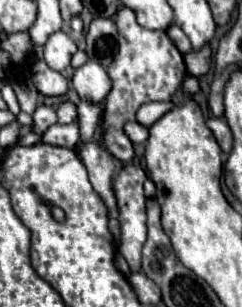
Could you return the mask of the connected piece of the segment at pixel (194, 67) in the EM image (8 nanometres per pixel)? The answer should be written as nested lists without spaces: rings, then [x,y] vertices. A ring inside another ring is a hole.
[[[210,45],[202,47],[200,51],[186,53],[184,63],[186,63],[186,69],[188,69],[190,75],[194,75],[194,77],[206,75],[208,69],[210,69]]]

